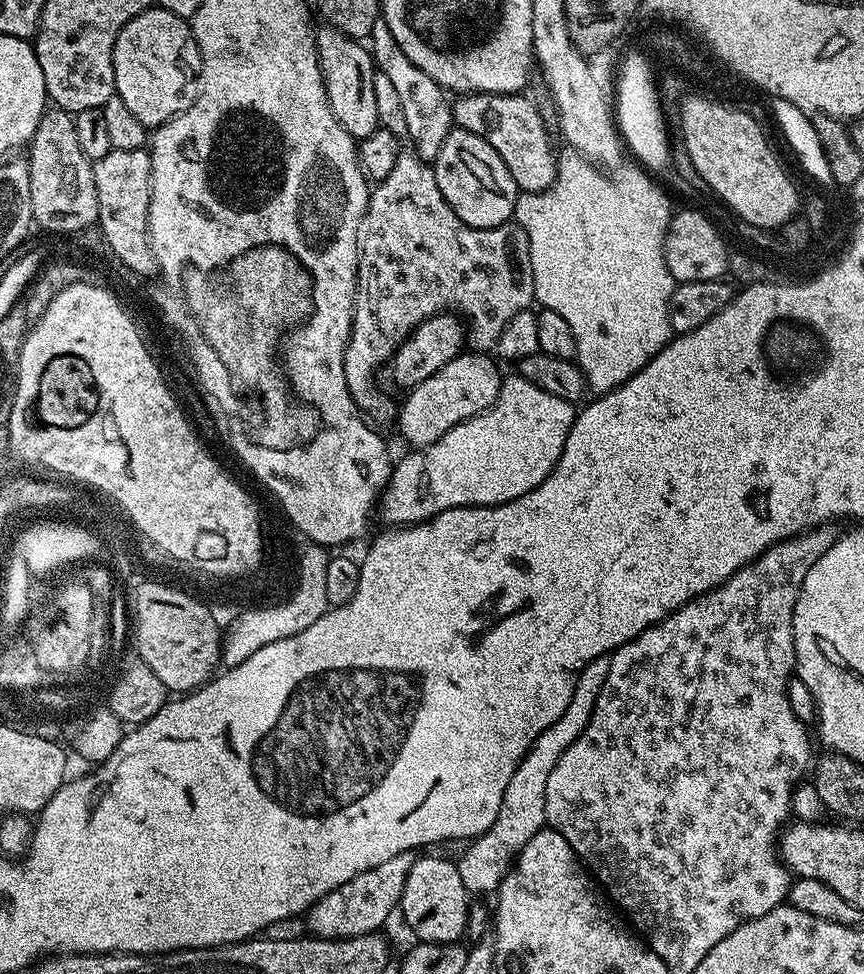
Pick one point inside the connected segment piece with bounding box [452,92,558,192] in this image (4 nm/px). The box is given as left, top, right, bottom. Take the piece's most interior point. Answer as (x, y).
(511, 123)

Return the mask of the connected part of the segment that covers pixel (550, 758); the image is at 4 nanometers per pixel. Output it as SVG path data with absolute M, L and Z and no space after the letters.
M611 655L599 656L594 662L582 670L578 678L578 686L574 686L574 694L570 698L570 706L562 710L562 718L554 722L542 734L538 734L536 741L528 747L528 753L520 760L518 770L514 770L514 778L510 778L510 786L506 786L506 794L502 794L502 806L498 810L498 818L488 827L488 830L475 837L467 845L468 848L461 854L460 860L455 861L458 875L462 878L462 886L473 897L484 898L489 894L495 893L504 876L512 865L516 862L516 857L546 826L546 782L550 779L550 770L558 766L558 758L574 746L578 734L586 730L590 722L590 714L594 714L594 706L598 702L598 694L606 682L606 674L610 674Z

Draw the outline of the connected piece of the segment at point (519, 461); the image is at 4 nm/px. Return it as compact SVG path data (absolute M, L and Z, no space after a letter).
M519 378L505 379L496 403L490 405L487 412L463 420L430 446L408 450L401 460L395 461L392 479L379 498L379 507L384 507L388 516L400 516L401 525L411 526L423 524L426 518L442 514L448 508L481 508L487 504L502 504L505 500L522 498L522 494L542 483L558 462L570 434L568 408L569 401L554 398L530 382Z

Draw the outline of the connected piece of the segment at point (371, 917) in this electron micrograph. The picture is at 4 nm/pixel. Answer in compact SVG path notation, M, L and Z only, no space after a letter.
M411 852L394 854L379 866L354 874L350 882L342 882L338 890L330 890L313 904L306 913L306 928L313 937L321 940L345 940L365 936L367 932L380 932L383 924L399 909L402 886L406 886L406 874L410 874L414 856Z

